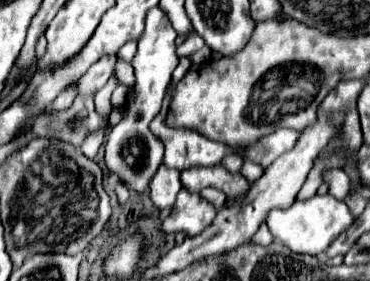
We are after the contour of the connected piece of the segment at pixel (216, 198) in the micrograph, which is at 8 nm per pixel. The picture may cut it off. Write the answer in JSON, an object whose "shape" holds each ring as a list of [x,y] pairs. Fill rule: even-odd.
{"shape":[[[213,187],[203,189],[203,191],[201,191],[201,197],[203,197],[203,199],[209,199],[209,203],[211,203],[215,209],[221,209],[221,207],[225,205],[225,195],[219,193],[219,191],[213,189]]]}

